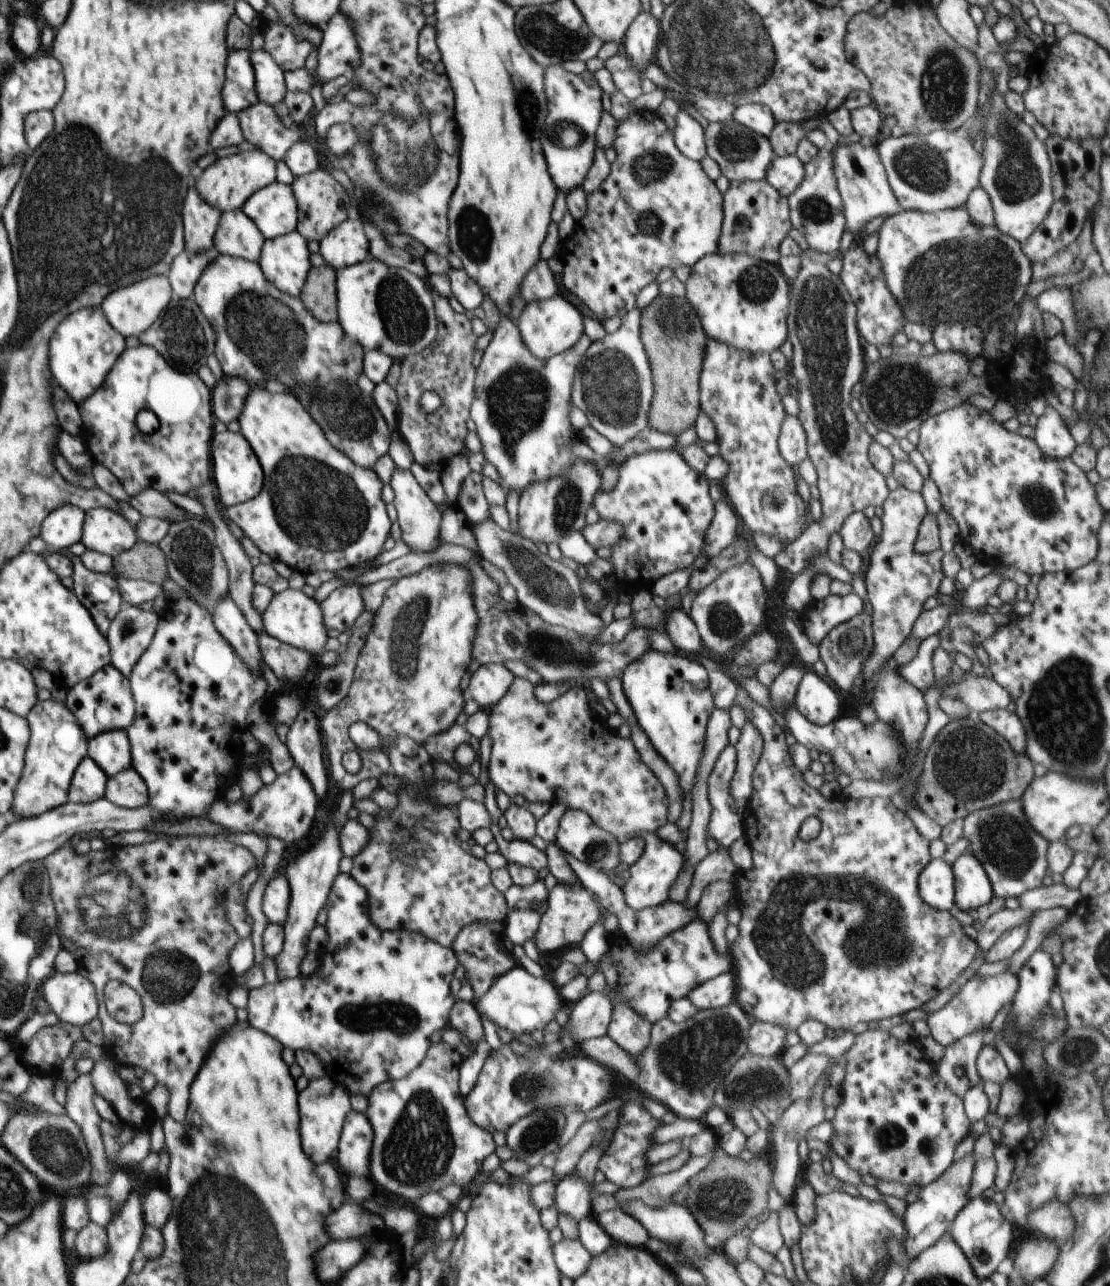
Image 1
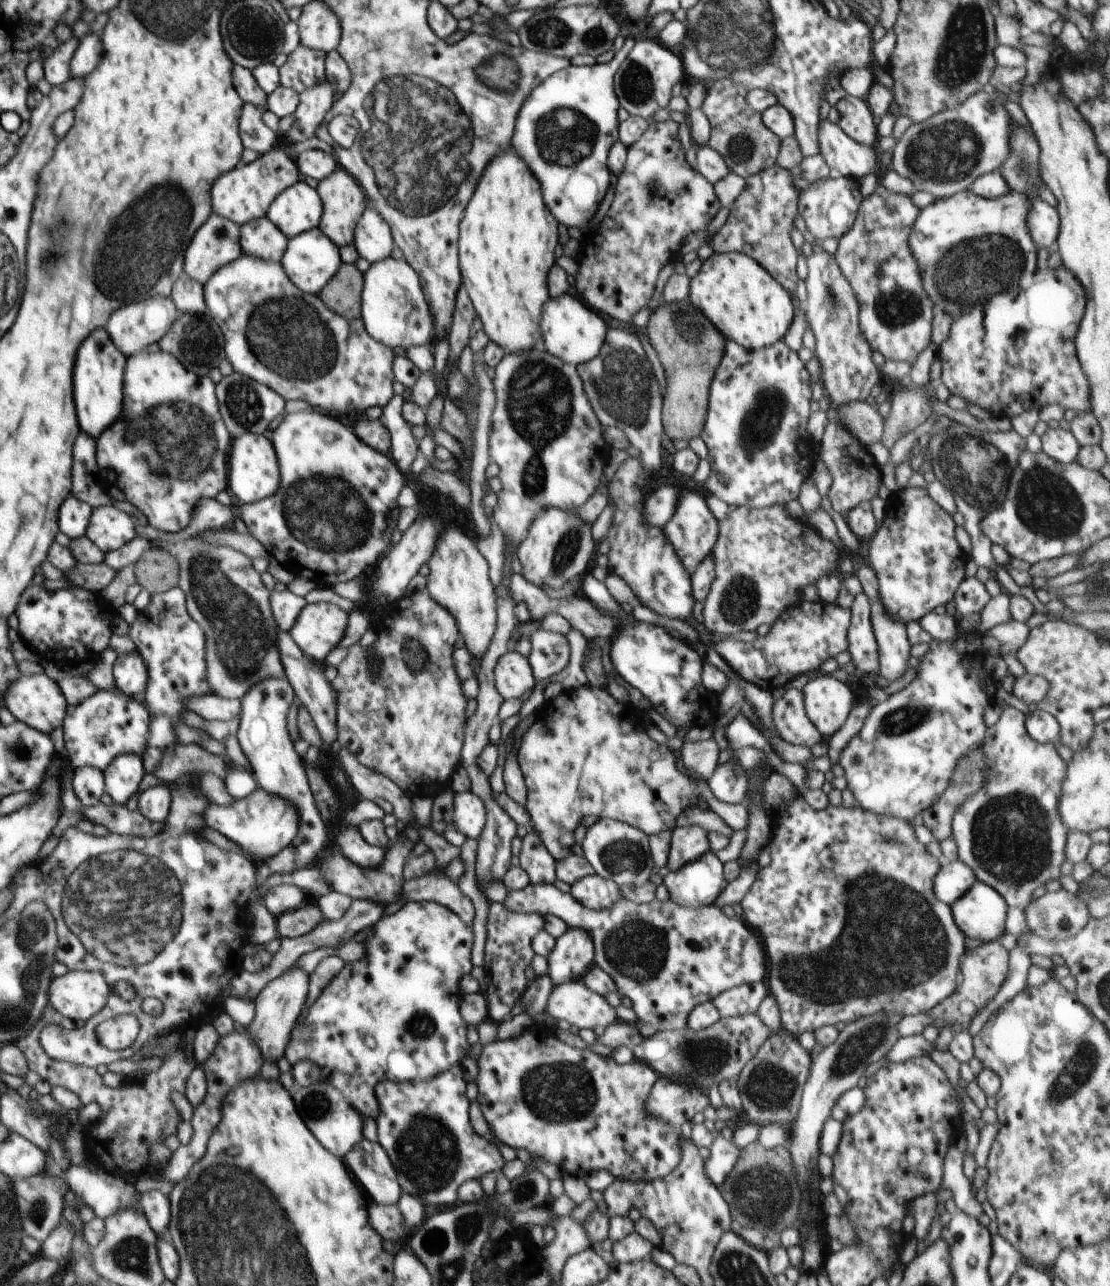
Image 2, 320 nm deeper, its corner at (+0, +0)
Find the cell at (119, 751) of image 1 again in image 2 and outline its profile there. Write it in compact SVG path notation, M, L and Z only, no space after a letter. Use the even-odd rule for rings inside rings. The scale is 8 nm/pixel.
M120 755L109 764L108 768L105 768L103 773L105 776L105 792L113 798L114 803L126 805L130 797L138 792L140 782L142 782L146 770L143 767L141 757L136 755Z

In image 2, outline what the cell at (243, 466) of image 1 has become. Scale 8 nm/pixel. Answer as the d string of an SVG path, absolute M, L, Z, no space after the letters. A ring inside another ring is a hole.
M246 433L233 440L229 454L228 489L240 502L255 503L271 497L279 490L280 481L277 454L271 440L256 433Z

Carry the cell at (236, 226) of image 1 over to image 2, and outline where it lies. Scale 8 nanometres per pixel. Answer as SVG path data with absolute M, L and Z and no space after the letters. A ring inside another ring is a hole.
M268 217L251 220L240 230L239 243L244 255L281 262L289 239Z

